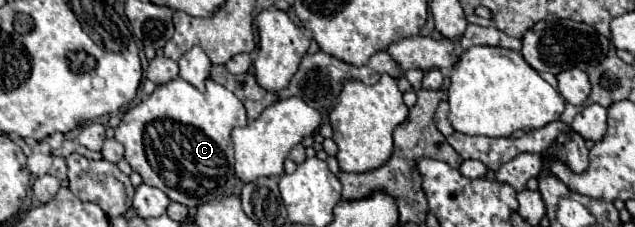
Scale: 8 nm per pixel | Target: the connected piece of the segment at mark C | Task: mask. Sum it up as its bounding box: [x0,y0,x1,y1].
[116,79,248,209]

